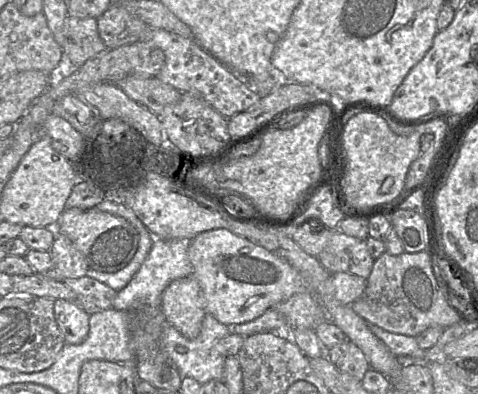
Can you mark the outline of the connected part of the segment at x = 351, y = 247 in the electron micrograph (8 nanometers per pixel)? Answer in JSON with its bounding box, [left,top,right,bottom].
[318,231,375,279]

